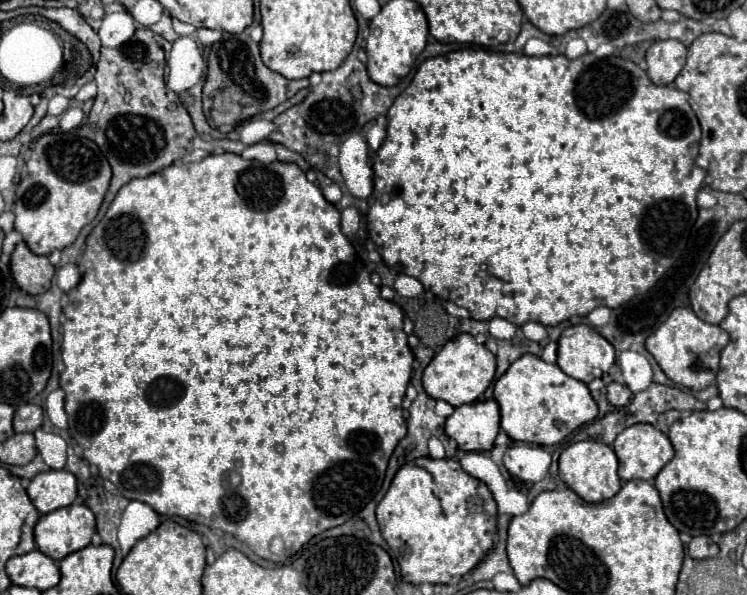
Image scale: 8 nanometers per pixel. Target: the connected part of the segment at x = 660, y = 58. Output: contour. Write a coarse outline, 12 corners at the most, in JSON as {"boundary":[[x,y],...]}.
{"boundary":[[664,39],[646,51],[648,77],[672,85],[686,63],[686,47]]}

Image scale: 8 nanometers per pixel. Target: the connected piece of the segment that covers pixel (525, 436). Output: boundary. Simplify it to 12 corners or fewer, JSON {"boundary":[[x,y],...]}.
{"boundary":[[530,353],[496,381],[514,441],[556,445],[598,415],[586,383]]}

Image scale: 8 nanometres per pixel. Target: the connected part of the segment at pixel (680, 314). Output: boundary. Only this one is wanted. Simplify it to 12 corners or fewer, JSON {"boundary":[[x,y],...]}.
{"boundary":[[678,307],[646,339],[674,383],[714,383],[730,341]]}

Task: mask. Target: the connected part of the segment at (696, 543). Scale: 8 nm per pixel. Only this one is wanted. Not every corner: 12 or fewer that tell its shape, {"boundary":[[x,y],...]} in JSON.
{"boundary":[[708,535],[694,537],[688,545],[692,559],[708,559],[720,551]]}

